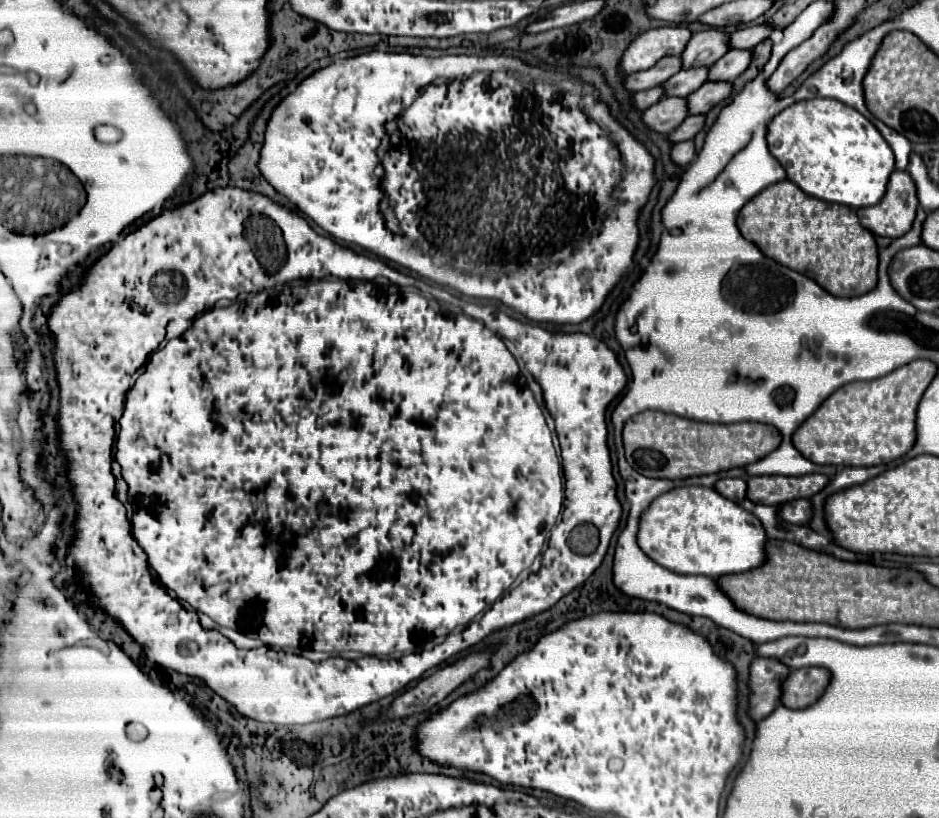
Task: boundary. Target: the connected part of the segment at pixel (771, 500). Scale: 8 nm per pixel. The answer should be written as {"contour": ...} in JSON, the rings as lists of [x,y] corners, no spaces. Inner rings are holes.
{"contour":[[[805,474],[805,476],[751,476],[747,478],[747,498],[759,504],[781,506],[797,498],[811,498],[829,478],[825,474]]]}

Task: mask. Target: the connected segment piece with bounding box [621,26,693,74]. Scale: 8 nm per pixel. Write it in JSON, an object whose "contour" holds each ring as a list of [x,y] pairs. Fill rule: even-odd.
{"contour":[[[661,26],[637,36],[621,60],[621,70],[633,74],[651,68],[663,56],[679,56],[691,40],[691,30],[685,26]]]}

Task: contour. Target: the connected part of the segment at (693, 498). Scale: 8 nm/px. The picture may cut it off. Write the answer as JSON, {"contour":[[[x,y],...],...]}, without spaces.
{"contour":[[[705,486],[673,488],[671,492],[665,492],[659,498],[655,498],[655,502],[651,502],[647,512],[643,512],[641,516],[637,538],[639,538],[641,550],[657,564],[677,574],[693,574],[693,576],[701,574],[709,578],[721,578],[723,574],[737,574],[737,572],[761,566],[763,542],[767,542],[765,528],[757,516],[753,516],[739,504],[723,498],[717,490],[705,488]]]}

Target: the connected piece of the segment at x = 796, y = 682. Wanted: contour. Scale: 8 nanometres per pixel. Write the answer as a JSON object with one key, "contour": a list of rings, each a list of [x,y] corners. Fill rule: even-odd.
{"contour":[[[799,668],[783,684],[783,706],[787,708],[807,708],[815,704],[829,686],[831,674],[825,668]]]}

